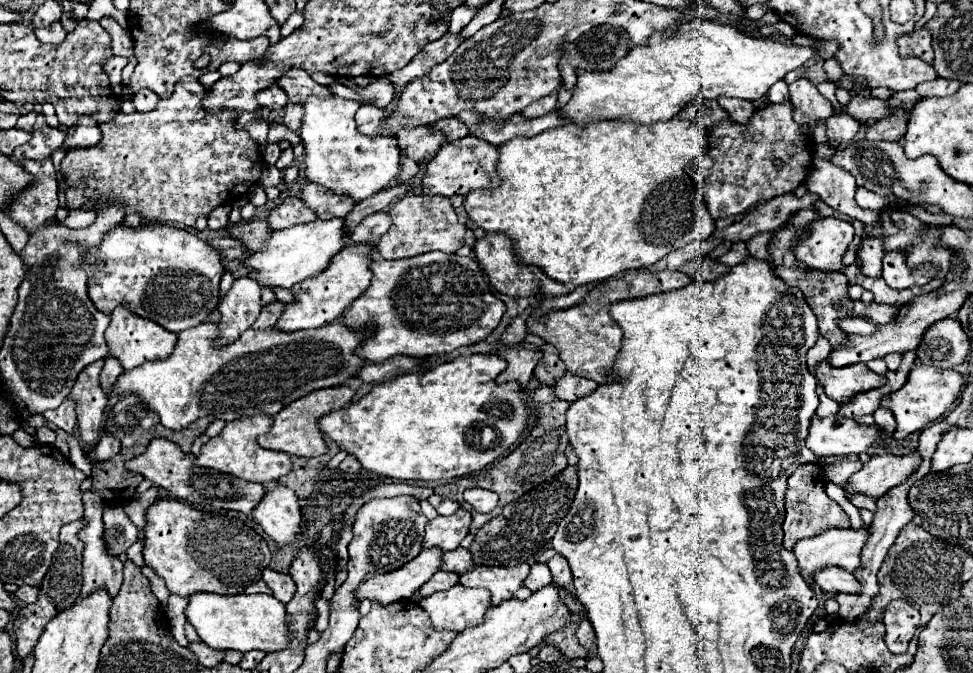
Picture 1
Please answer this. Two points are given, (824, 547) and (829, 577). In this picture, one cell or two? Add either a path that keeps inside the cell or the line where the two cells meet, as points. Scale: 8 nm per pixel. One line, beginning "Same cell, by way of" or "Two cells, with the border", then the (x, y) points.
Two cells, with the border (815, 586), (813, 581), (814, 574), (821, 569), (835, 566), (854, 573)

